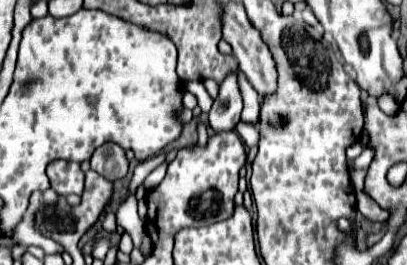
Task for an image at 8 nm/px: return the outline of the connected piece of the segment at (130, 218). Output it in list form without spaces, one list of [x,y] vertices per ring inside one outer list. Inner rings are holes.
[[[129,196],[129,198],[119,206],[119,210],[115,212],[115,220],[117,220],[117,226],[123,226],[123,228],[131,234],[135,248],[139,248],[139,246],[141,246],[141,240],[143,240],[143,236],[145,236],[145,228],[143,228],[143,220],[141,220],[139,214],[137,214],[135,196]]]

